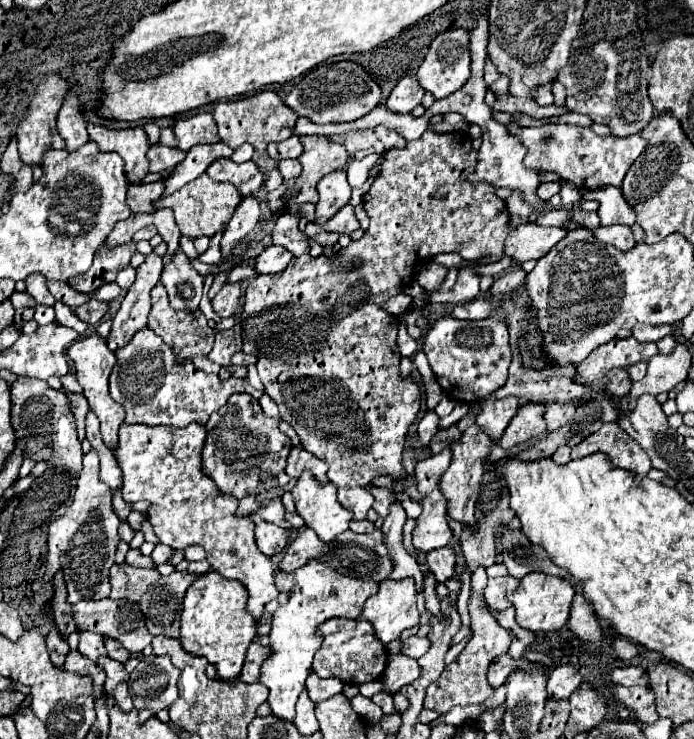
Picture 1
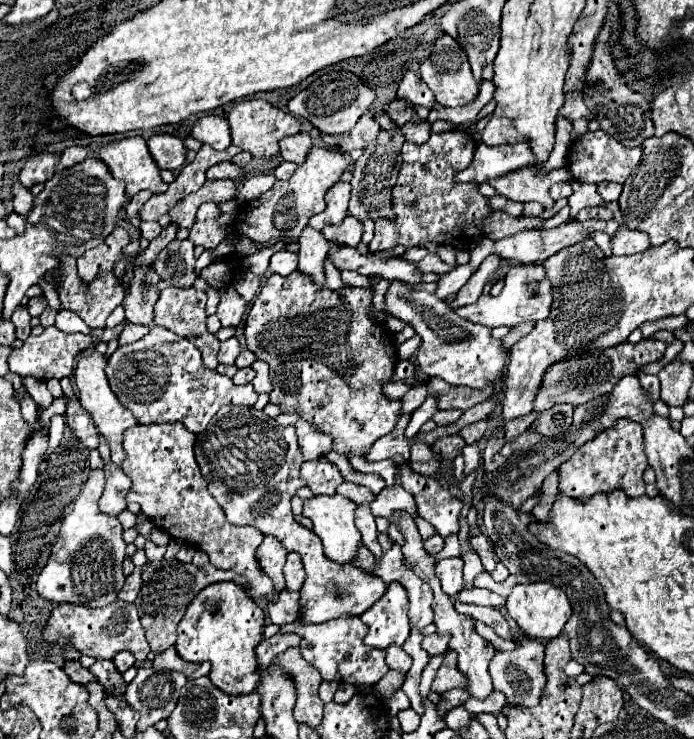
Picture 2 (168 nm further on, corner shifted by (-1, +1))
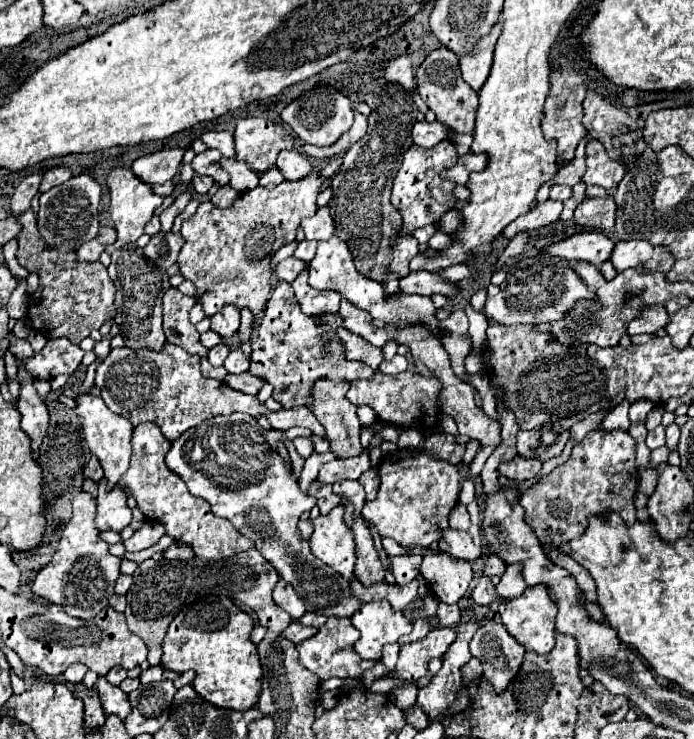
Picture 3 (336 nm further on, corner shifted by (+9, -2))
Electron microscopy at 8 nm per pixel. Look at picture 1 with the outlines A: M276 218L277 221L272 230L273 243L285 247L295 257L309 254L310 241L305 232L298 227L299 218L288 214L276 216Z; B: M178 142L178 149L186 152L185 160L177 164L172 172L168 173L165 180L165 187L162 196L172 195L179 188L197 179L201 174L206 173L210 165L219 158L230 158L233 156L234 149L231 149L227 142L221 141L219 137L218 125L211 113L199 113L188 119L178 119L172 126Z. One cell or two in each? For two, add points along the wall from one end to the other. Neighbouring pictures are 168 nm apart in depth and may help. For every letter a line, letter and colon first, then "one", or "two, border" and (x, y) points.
A: one
B: two, border (220, 141), (195, 144), (186, 152)

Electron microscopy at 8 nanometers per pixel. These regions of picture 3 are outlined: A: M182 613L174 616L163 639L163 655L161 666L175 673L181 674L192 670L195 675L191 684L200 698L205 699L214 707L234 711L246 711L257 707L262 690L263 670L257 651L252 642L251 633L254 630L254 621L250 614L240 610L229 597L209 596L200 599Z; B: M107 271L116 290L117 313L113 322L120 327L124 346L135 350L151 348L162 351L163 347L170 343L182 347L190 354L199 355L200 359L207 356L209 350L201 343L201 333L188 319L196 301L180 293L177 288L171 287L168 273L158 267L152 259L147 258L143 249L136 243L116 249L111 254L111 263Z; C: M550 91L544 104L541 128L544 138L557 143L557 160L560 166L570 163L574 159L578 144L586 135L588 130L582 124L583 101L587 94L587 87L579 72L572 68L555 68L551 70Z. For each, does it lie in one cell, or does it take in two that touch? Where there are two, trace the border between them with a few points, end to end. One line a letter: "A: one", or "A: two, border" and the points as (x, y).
A: one
B: two, border (170, 285), (163, 293), (161, 304), (162, 330), (167, 342)
C: one

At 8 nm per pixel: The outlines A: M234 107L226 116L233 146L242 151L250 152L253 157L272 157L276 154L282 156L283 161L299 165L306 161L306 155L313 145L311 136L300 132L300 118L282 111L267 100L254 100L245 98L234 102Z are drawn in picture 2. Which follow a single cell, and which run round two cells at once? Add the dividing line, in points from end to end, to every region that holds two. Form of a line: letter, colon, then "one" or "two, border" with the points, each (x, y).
A: two, border (299, 132), (283, 137), (278, 142), (279, 152)

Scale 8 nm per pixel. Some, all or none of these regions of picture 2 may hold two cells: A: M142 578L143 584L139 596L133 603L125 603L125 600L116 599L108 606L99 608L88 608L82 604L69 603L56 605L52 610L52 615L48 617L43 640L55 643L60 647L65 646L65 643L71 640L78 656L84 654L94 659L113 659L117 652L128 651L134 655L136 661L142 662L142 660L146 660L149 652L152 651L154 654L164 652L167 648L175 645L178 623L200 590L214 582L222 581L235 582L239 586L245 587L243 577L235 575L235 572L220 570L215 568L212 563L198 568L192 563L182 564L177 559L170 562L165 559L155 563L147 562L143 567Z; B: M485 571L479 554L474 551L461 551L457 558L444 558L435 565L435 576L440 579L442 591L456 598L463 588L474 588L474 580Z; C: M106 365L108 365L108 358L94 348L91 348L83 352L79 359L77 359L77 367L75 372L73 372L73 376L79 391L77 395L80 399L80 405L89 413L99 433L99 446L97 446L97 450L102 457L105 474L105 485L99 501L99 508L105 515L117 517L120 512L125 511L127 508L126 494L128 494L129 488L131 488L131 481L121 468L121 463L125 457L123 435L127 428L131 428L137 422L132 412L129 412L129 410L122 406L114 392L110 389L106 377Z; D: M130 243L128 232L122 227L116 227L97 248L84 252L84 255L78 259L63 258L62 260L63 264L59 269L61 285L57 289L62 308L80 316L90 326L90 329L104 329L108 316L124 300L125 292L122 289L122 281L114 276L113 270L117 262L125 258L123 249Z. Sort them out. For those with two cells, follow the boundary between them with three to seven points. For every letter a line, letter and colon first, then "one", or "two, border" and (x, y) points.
A: two, border (133, 602), (143, 627), (150, 651)
B: two, border (459, 556), (462, 560), (464, 587)
C: two, border (99, 435), (103, 437), (107, 444), (110, 458), (120, 465)
D: two, border (77, 259), (77, 275), (86, 282), (91, 281), (101, 272), (112, 271)

